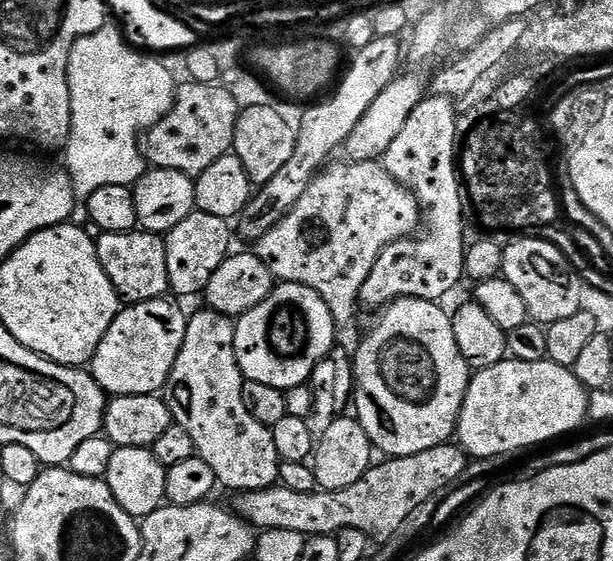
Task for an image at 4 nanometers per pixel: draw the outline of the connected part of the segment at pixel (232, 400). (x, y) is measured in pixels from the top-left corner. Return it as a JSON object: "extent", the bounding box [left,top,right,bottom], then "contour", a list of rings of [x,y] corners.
{"extent":[162,310,281,493],"contour":[[[203,310],[188,321],[188,329],[184,335],[184,345],[172,372],[168,375],[168,382],[162,389],[162,399],[168,403],[168,409],[173,421],[194,438],[196,455],[202,457],[206,466],[214,470],[217,485],[221,489],[233,488],[233,493],[257,492],[269,487],[280,480],[281,458],[274,446],[271,427],[259,424],[248,412],[244,401],[244,373],[241,372],[236,361],[236,325],[227,316],[218,312]]]}

